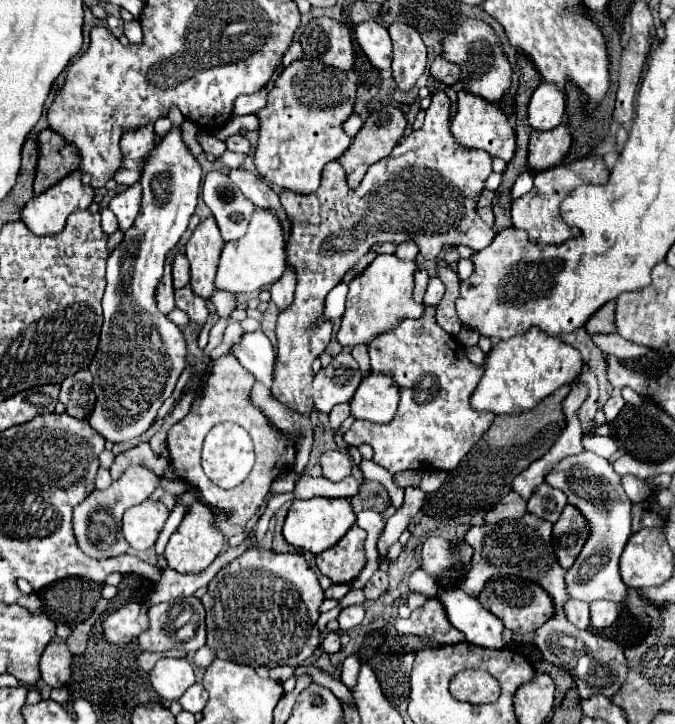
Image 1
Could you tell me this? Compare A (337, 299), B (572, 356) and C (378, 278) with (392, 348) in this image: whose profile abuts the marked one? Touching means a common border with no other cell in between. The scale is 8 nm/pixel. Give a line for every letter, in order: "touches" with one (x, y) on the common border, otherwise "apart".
A: apart
B: touches (473, 392)
C: touches (397, 326)

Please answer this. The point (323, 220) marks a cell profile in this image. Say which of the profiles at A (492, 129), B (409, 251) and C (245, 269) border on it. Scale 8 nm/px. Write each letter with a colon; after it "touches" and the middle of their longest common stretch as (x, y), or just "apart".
A: touches (466, 147)
B: touches (413, 241)
C: touches (286, 253)

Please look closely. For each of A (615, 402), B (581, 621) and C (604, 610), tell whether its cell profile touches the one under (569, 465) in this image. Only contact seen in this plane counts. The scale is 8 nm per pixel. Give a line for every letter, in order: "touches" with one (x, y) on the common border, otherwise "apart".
A: apart
B: touches (578, 599)
C: touches (605, 599)

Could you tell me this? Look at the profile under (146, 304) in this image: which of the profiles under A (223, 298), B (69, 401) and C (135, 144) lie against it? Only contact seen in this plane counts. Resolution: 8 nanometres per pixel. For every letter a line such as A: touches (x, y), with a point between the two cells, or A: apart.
A: apart
B: touches (93, 391)
C: touches (142, 163)

